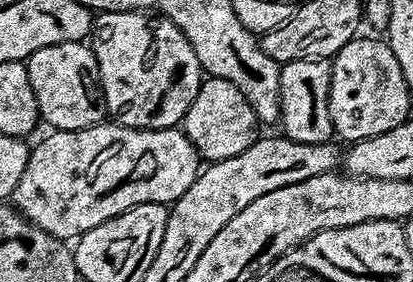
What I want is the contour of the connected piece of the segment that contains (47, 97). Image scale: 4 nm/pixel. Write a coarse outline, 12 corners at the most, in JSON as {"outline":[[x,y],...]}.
{"outline":[[88,43],[29,56],[38,114],[74,132],[106,119],[99,62]]}

